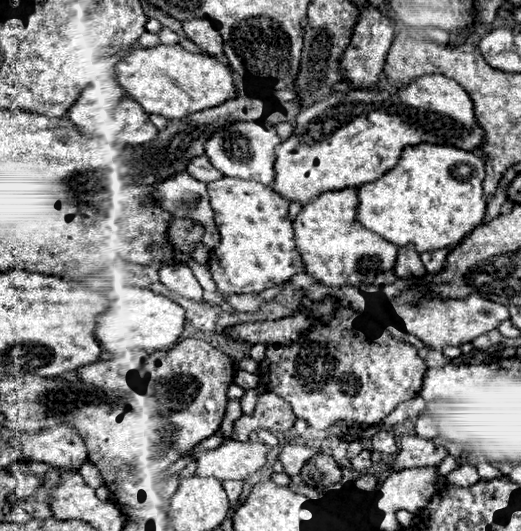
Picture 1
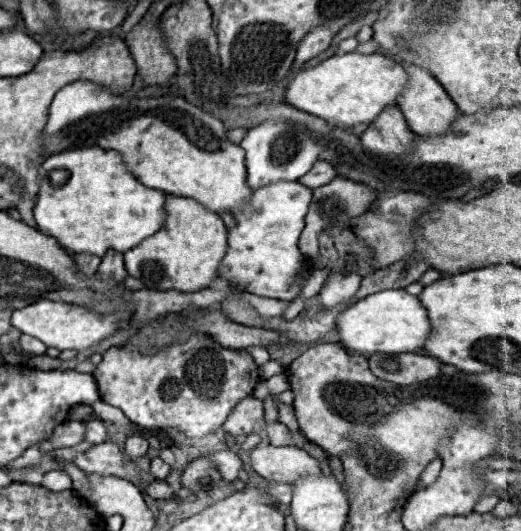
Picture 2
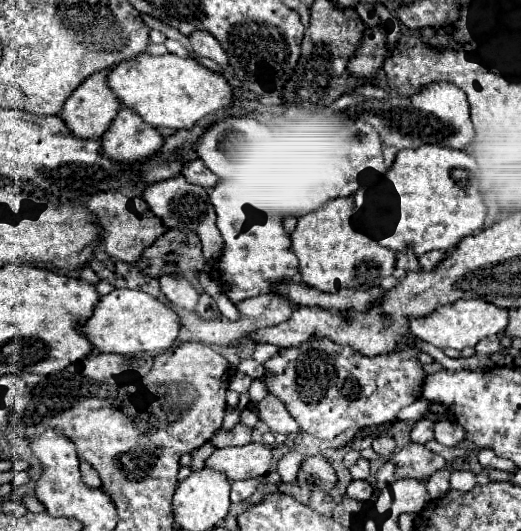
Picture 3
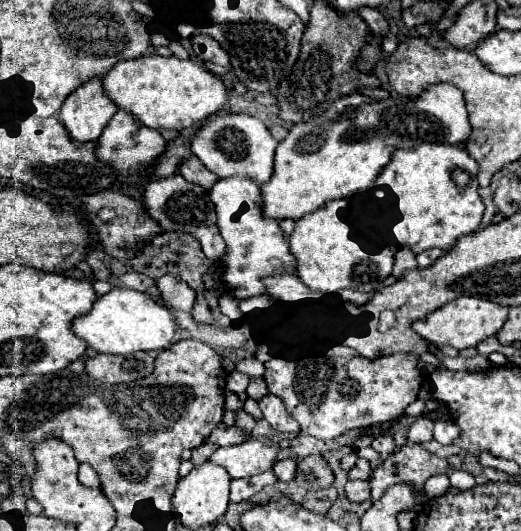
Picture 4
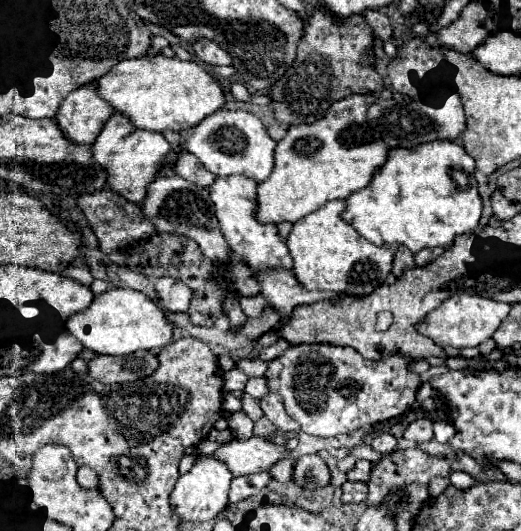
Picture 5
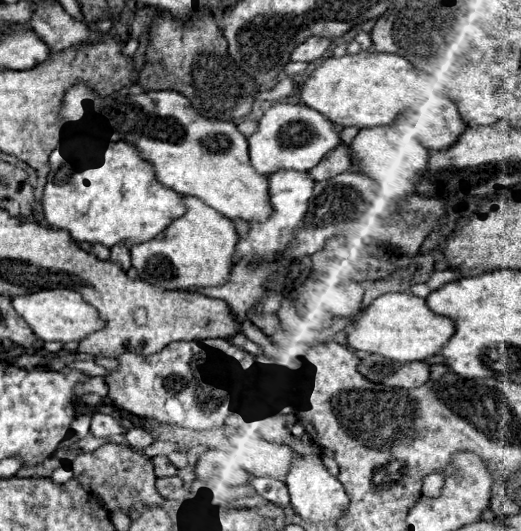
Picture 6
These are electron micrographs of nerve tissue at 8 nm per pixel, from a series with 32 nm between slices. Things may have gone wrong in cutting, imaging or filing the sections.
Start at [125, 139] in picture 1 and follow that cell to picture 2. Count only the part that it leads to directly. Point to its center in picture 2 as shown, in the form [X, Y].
[389, 137]

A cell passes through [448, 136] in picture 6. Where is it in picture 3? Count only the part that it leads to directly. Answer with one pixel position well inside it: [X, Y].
[88, 112]

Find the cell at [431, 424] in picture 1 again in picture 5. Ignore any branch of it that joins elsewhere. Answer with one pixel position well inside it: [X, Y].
[420, 431]

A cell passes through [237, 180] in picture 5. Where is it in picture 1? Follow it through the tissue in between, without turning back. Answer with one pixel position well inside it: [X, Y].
[257, 252]

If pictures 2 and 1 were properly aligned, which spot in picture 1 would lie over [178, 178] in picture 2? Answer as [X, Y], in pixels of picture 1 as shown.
[341, 172]

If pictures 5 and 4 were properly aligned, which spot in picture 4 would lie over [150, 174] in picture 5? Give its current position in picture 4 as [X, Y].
[150, 174]

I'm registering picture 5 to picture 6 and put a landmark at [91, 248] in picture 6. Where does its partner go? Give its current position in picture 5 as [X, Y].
[431, 253]

